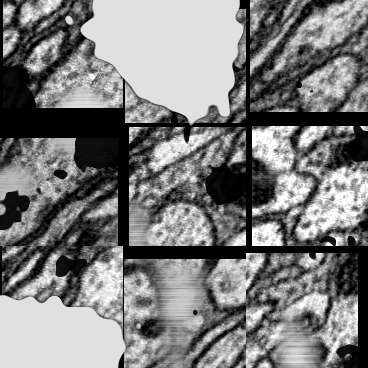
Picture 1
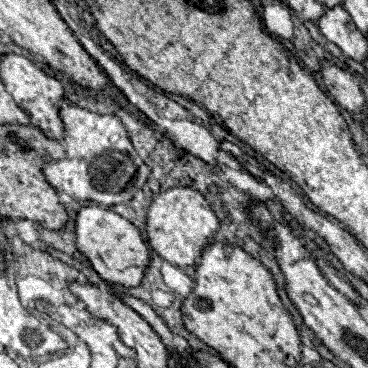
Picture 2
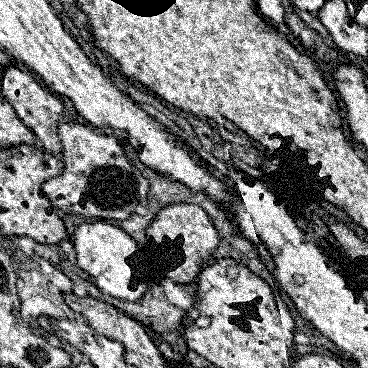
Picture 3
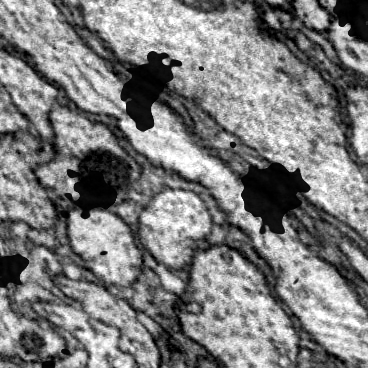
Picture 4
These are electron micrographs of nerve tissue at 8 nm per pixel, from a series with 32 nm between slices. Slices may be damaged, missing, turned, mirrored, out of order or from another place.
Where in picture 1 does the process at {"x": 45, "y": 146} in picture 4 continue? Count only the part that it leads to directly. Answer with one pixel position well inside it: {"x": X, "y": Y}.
{"x": 345, "y": 169}

